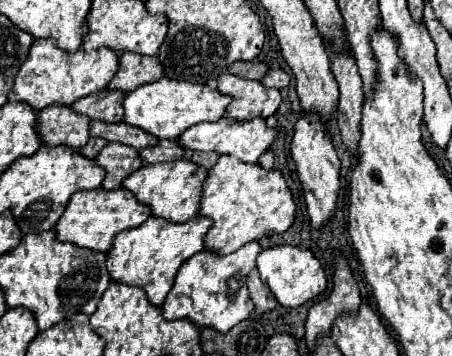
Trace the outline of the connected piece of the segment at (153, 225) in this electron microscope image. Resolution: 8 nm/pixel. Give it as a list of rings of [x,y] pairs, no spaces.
[[[152,216],[140,228],[118,232],[106,256],[106,268],[108,268],[110,280],[142,288],[148,300],[160,308],[174,284],[178,268],[190,256],[204,250],[204,236],[208,228],[210,228],[210,220],[202,216],[196,216],[194,220],[188,220],[184,224],[172,224]]]

